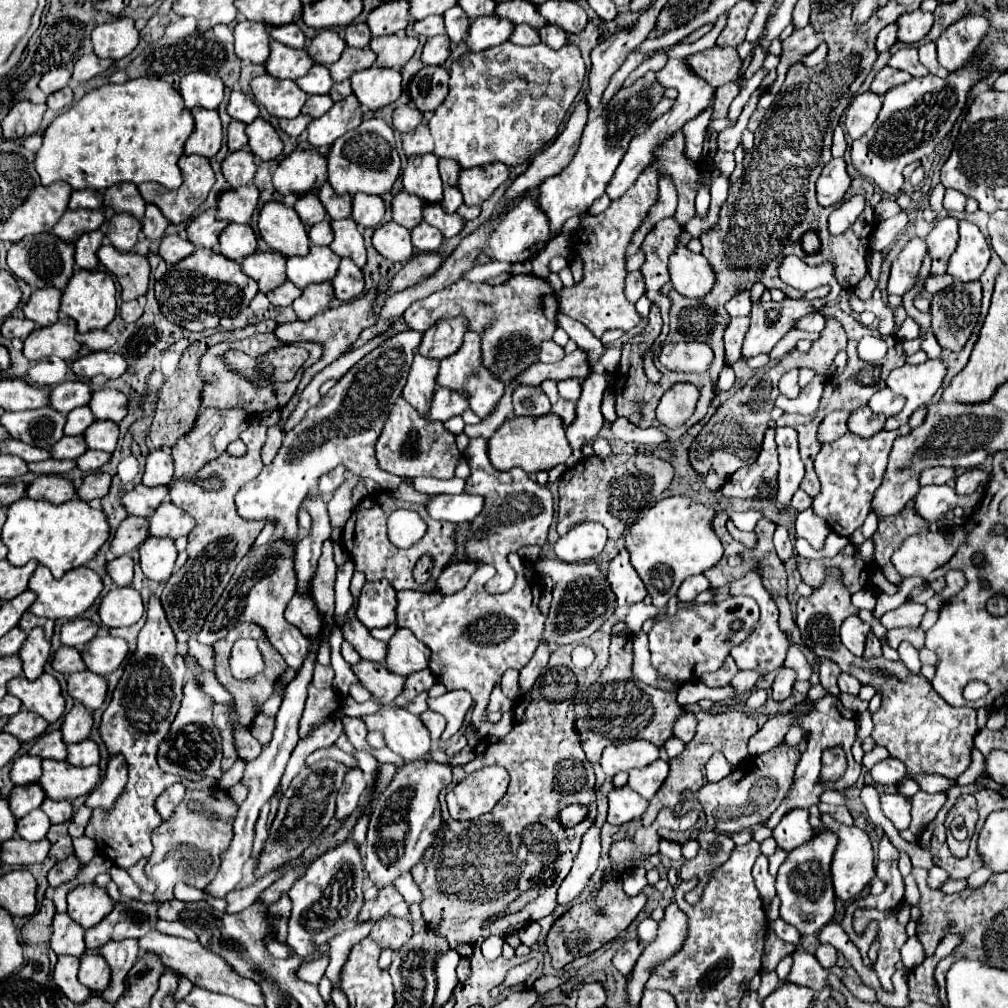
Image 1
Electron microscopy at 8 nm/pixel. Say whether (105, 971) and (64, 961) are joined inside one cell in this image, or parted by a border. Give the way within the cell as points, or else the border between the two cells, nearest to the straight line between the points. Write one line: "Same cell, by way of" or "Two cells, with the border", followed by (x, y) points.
Two cells, with the border (79, 959), (79, 980), (85, 986), (87, 986), (89, 990), (92, 990), (92, 992)

